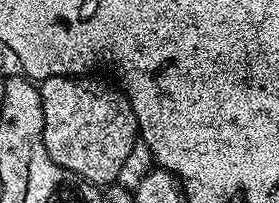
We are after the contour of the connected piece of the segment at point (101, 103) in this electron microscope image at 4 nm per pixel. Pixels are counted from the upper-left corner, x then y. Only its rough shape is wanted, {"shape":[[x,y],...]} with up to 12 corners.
{"shape":[[93,75],[40,82],[43,143],[98,187],[139,143],[135,111]]}

